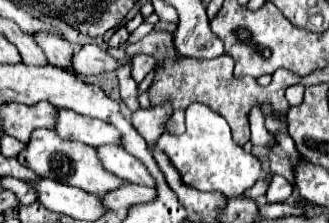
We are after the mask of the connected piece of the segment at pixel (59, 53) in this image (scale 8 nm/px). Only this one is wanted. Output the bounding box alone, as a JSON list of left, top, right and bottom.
[32,30,74,70]

